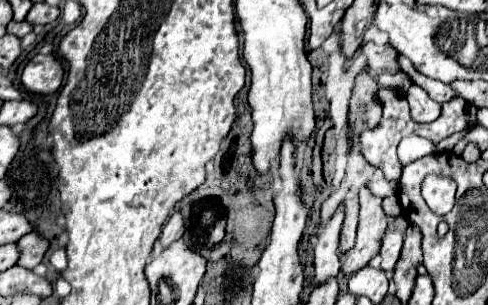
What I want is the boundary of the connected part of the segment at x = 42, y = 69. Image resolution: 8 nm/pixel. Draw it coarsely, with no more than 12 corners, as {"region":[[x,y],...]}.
{"region":[[37,54],[21,82],[37,94],[63,84],[63,64],[55,54]]}

